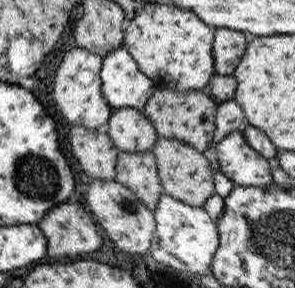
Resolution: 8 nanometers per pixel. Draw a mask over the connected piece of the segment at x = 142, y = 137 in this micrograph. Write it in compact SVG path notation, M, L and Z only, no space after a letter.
M110 108L104 128L112 144L127 153L151 149L156 140L153 124L135 108Z

